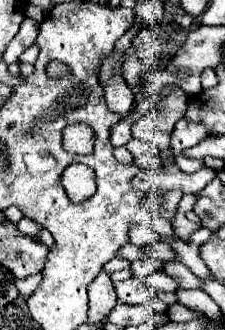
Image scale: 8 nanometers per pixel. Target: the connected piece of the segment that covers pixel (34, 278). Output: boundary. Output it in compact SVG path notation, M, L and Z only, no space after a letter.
M42 273L40 275L30 275L28 279L18 279L16 281L16 287L18 287L18 291L22 293L22 295L32 295L34 291L36 291L36 285L42 281Z

